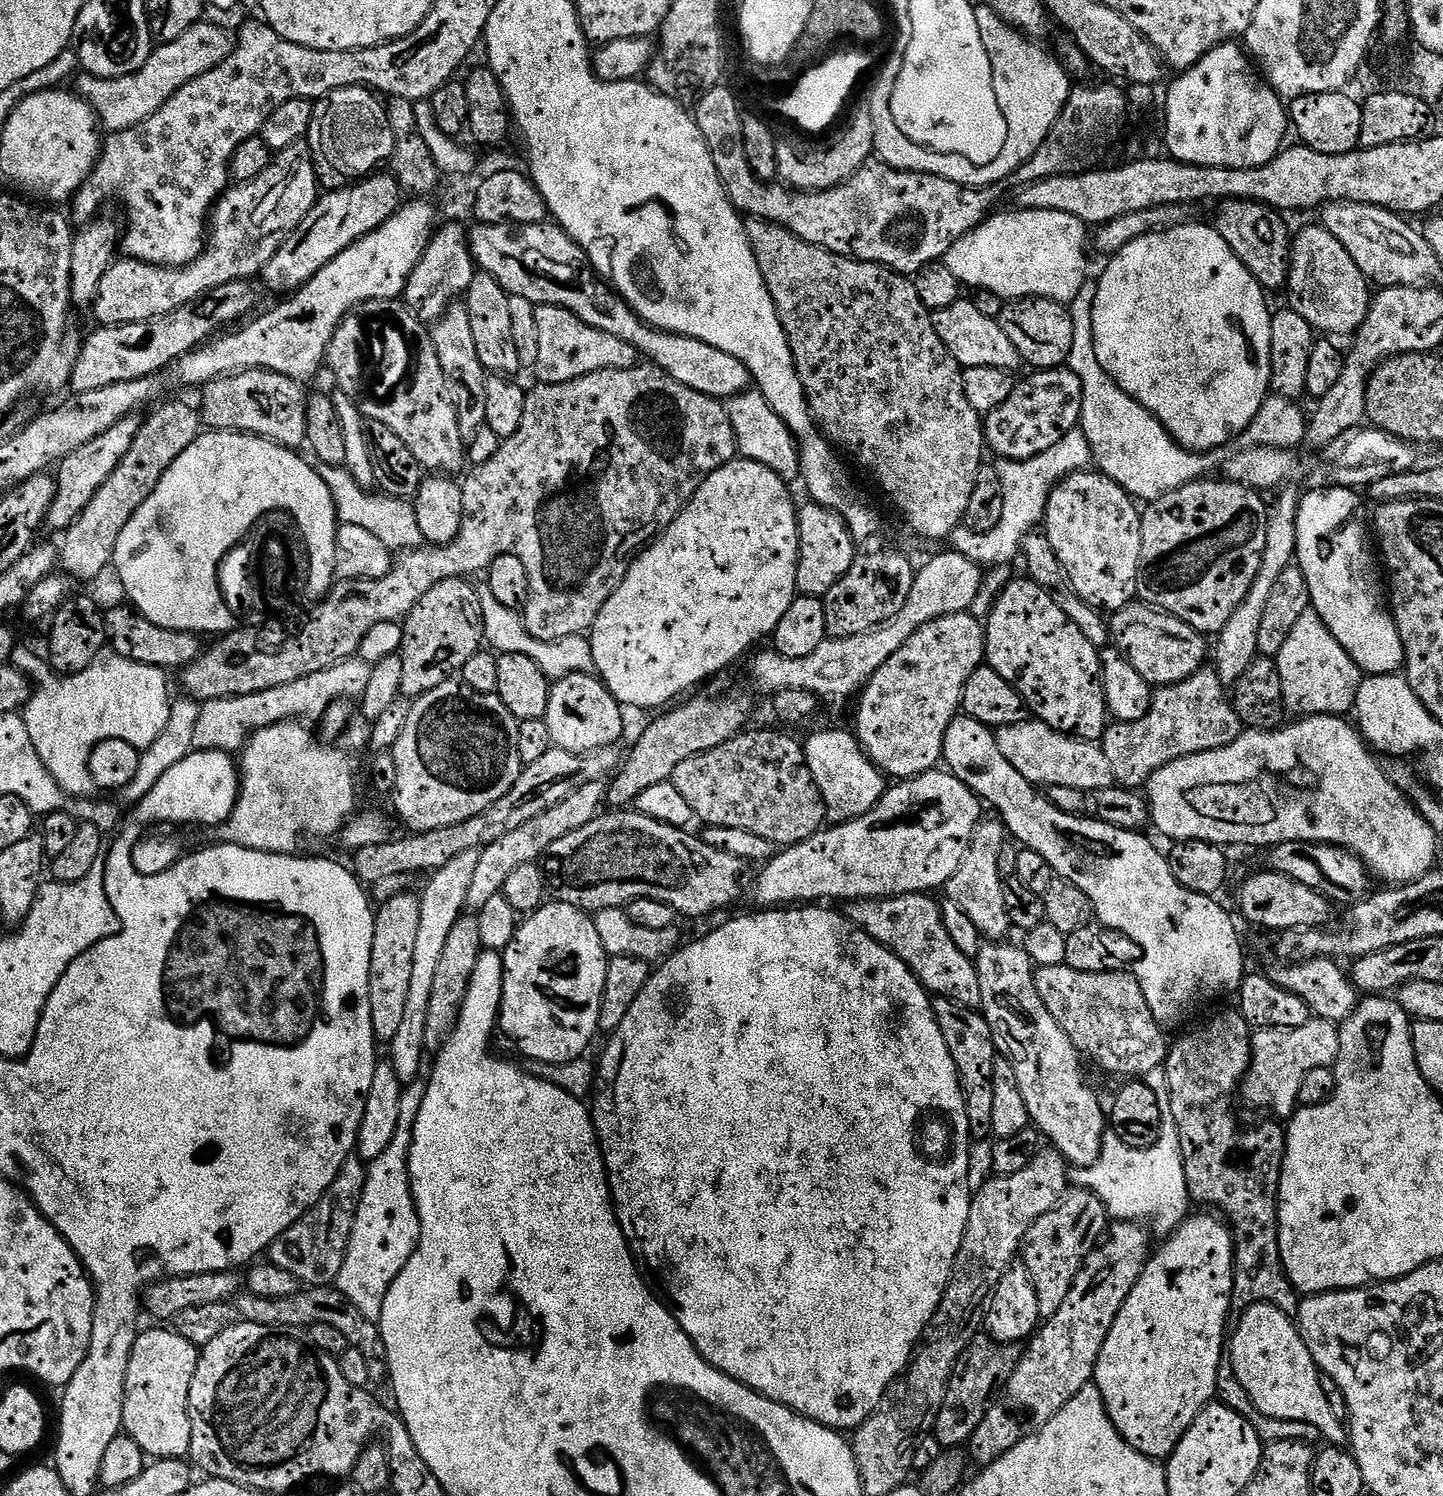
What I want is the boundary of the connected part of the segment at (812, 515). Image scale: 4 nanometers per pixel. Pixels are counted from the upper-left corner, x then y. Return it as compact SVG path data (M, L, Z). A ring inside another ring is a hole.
M815 502L799 505L798 522L798 570L796 571L796 590L802 596L824 597L834 590L838 582L850 570L858 555L858 542L850 534L842 514Z

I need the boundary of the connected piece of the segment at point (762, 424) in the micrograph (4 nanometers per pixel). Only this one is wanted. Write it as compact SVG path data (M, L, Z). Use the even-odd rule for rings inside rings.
M758 390L752 392L737 391L729 395L726 400L730 426L734 426L736 435L736 451L745 460L753 460L778 474L783 480L789 482L799 481L800 474L800 450L798 441L792 432L774 414L770 402Z

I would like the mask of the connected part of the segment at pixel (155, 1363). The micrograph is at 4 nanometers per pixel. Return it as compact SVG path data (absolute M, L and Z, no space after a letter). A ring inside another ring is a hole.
M152 1326L149 1332L141 1331L137 1335L134 1342L134 1350L130 1354L130 1366L126 1370L126 1386L124 1387L124 1427L123 1431L130 1438L134 1438L134 1442L138 1442L138 1446L142 1446L145 1457L155 1458L157 1460L179 1460L187 1457L190 1453L190 1418L188 1417L188 1399L190 1398L190 1382L194 1382L194 1370L198 1370L198 1358L200 1357L200 1349L195 1344L186 1342L186 1338L179 1336L176 1331L168 1326Z

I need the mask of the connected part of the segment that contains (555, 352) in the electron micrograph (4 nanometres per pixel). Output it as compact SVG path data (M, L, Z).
M541 304L536 311L536 380L542 384L561 384L594 374L598 370L635 368L638 353L630 342L614 338L578 318L570 310Z

